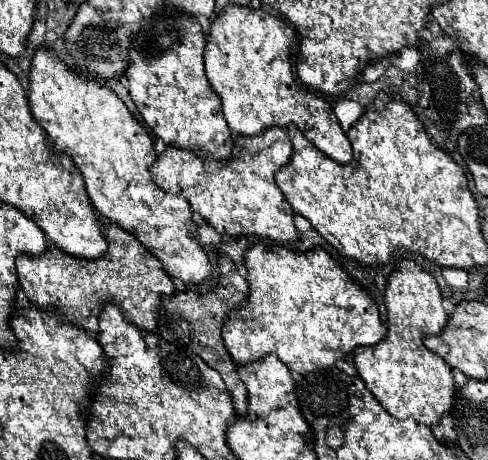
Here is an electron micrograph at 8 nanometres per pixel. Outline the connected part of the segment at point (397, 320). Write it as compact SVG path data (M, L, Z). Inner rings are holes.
M400 260L386 284L386 310L388 310L388 322L386 322L388 338L376 346L360 346L358 350L354 350L356 370L364 380L366 388L374 394L374 398L382 404L382 408L388 410L394 418L406 420L408 416L412 416L416 422L434 428L440 424L444 416L450 414L456 398L456 380L452 368L440 356L428 352L428 348L422 342L424 336L442 334L448 324L448 314L442 308L440 288L436 280L428 272L424 272L414 260Z

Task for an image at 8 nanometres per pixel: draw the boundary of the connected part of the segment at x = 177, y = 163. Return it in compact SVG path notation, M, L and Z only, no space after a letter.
M268 128L260 136L238 136L232 158L222 162L200 160L192 152L170 146L152 166L152 180L162 190L188 198L192 210L206 218L222 236L260 236L294 244L300 240L294 226L294 212L274 180L276 172L292 160L292 152L292 142L282 128Z

